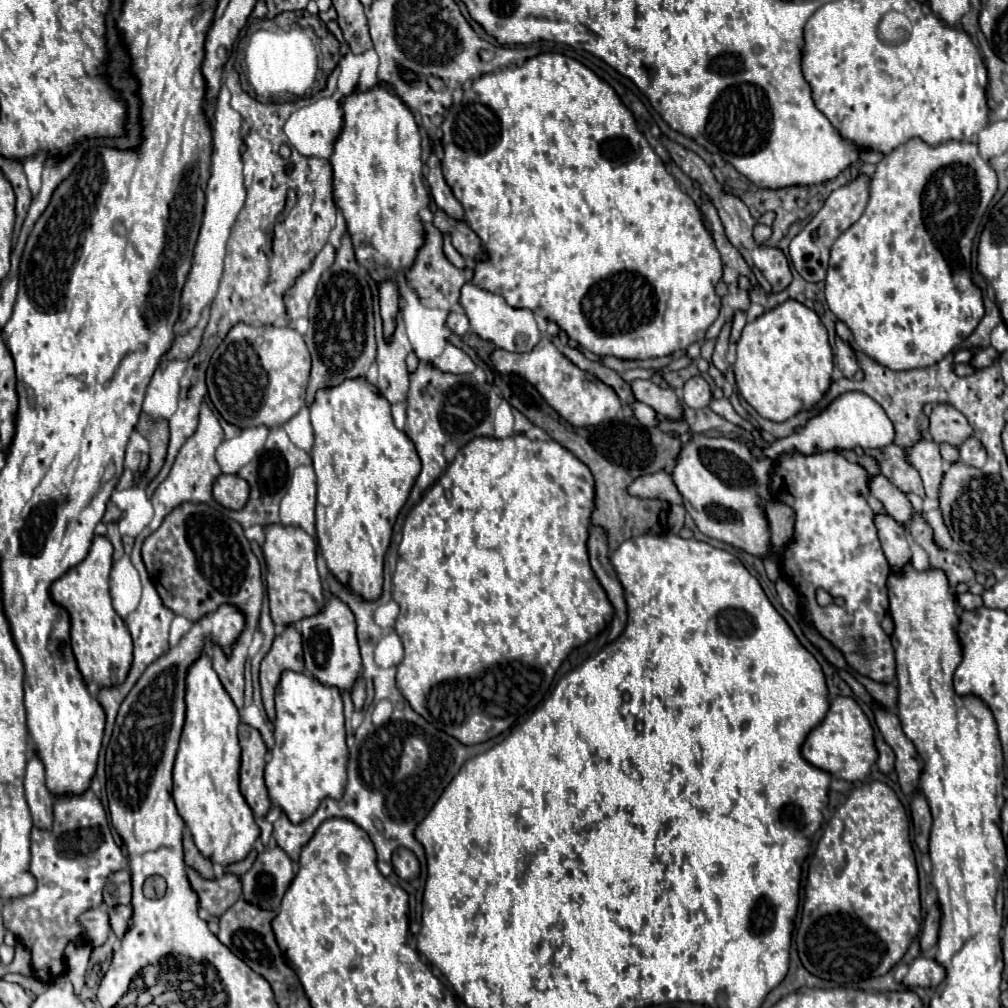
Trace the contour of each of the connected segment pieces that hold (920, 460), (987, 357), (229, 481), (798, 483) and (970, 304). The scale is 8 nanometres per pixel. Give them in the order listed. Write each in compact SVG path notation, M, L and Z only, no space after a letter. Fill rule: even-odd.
M922 439L912 449L906 451L908 459L912 461L912 467L920 473L926 493L926 505L938 509L938 495L940 495L940 483L942 483L942 457L938 447L930 439Z
M986 347L986 349L978 349L976 355L974 355L974 359L972 359L970 363L972 363L976 369L984 369L984 367L992 365L998 357L1000 357L1000 353L998 353L994 347Z
M220 475L216 479L212 495L214 495L216 503L220 503L222 507L236 511L246 505L248 495L250 495L250 487L238 475Z
M818 451L816 455L786 453L774 465L770 491L778 501L788 503L796 513L794 539L786 545L782 555L782 565L786 567L786 571L782 571L782 577L794 585L800 595L806 597L806 621L810 621L822 637L826 637L844 653L848 665L854 671L878 683L890 683L896 675L894 649L890 637L880 627L884 615L888 613L886 577L890 573L890 565L880 549L878 533L874 527L874 513L868 507L866 499L860 497L860 493L868 493L868 481L870 475L866 469L862 469L858 463L848 463L842 455L838 455L838 451ZM818 589L826 589L832 595L834 603L820 607L816 601Z
M910 139L876 165L870 181L870 201L862 217L832 245L824 287L830 311L838 321L846 323L854 343L876 363L896 371L928 367L942 361L976 329L984 317L984 305L980 289L972 283L970 249L978 221L986 213L996 187L994 169L978 155L974 143L964 141L946 141L930 147L920 139ZM942 167L948 167L948 181L952 183L946 193L948 203L956 207L948 207L952 211L942 217L942 243L938 243L934 235L930 237L922 219L922 193L930 177Z

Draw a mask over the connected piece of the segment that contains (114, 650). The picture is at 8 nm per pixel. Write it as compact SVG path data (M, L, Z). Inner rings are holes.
M94 535L88 557L50 585L52 601L64 607L70 615L72 651L78 661L78 669L84 675L86 683L96 681L100 687L122 683L132 663L130 633L122 617L114 611L110 599L108 587L110 569L112 569L112 543L108 541L108 537Z

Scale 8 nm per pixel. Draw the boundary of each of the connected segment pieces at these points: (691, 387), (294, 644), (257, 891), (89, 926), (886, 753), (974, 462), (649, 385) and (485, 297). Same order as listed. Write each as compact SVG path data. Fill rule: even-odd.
M692 377L690 381L686 381L684 393L682 393L682 401L684 401L690 409L708 407L708 405L710 405L710 399L712 399L710 385L708 385L702 377Z
M288 625L282 635L274 639L270 653L264 657L260 667L260 685L262 685L262 703L268 719L274 723L274 691L280 683L280 673L284 671L304 671L302 657L302 637Z
M268 849L256 857L254 867L242 877L242 899L266 911L278 913L280 901L292 883L294 863L280 849Z
M92 909L86 911L80 917L80 923L86 927L86 941L90 941L92 947L104 945L108 935L110 935L110 925L108 925L108 913L104 909Z
M880 735L876 737L876 749L878 749L878 753L880 753L880 757L878 757L878 767L880 767L880 771L882 771L882 773L890 773L890 771L894 769L896 757L894 757L894 751L890 749L890 745L886 745L886 741L884 741Z
M970 437L958 451L960 451L960 461L964 461L966 465L984 467L986 453L984 453L984 447L980 445L980 441L976 441L976 437Z
M638 379L638 381L632 381L632 391L638 401L654 407L654 411L658 415L664 415L670 421L682 421L684 407L674 389L670 389L670 387L664 389L660 385L652 383L650 379L644 379L644 381Z
M468 283L462 287L460 303L470 319L474 333L478 333L482 339L496 343L496 347L500 347L504 351L518 351L518 353L532 351L538 345L538 341L542 339L534 313L530 309L516 309L516 307L508 305L504 301L504 297L500 297L496 293L490 293L486 289L480 289L480 287Z

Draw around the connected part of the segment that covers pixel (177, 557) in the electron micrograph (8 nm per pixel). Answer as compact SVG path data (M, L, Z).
M182 503L164 519L160 529L144 541L142 559L164 605L170 607L176 615L198 621L206 613L216 611L222 603L232 603L246 615L246 627L234 643L230 657L226 657L220 647L208 645L212 655L212 667L220 677L220 683L224 685L232 703L242 709L244 663L252 633L260 619L260 607L264 597L260 563L252 553L242 527L208 505Z

